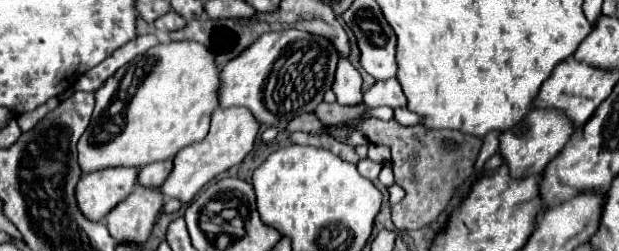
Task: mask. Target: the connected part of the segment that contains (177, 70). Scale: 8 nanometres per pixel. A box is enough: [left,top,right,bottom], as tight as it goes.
[77,41,221,173]

